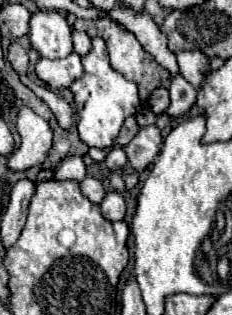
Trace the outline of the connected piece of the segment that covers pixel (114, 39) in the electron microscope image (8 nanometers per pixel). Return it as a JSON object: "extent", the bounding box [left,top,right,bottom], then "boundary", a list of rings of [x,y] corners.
{"extent":[74,18,170,102],"boundary":[[[78,18],[78,20],[74,22],[74,28],[76,28],[76,30],[84,30],[84,32],[90,34],[90,36],[100,36],[100,38],[106,40],[106,46],[108,46],[108,52],[110,52],[110,64],[112,64],[112,68],[118,70],[120,74],[124,74],[128,80],[132,80],[132,82],[138,84],[142,102],[148,100],[150,92],[152,92],[154,88],[158,88],[162,80],[170,78],[170,72],[168,72],[166,68],[162,68],[162,66],[156,62],[156,58],[154,58],[152,54],[148,54],[148,52],[140,46],[140,42],[136,40],[136,36],[134,36],[132,32],[128,32],[124,26],[120,26],[118,22],[114,22],[114,20],[110,20],[110,18],[100,18],[100,20],[82,20],[82,18]]]}

